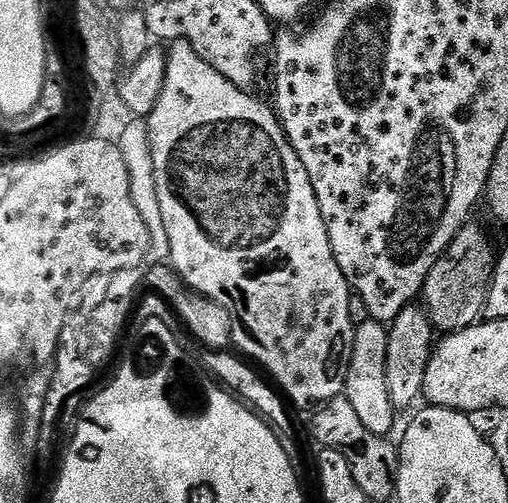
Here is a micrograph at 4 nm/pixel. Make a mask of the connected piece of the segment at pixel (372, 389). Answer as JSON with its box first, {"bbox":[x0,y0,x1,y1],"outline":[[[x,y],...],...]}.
{"bbox":[345,318,397,437],"outline":[[[367,318],[364,321],[355,330],[345,394],[368,430],[373,430],[373,434],[378,436],[390,437],[395,428],[397,409],[393,406],[393,398],[389,398],[389,381],[385,375],[385,360],[389,358],[389,328],[378,320]]]}

